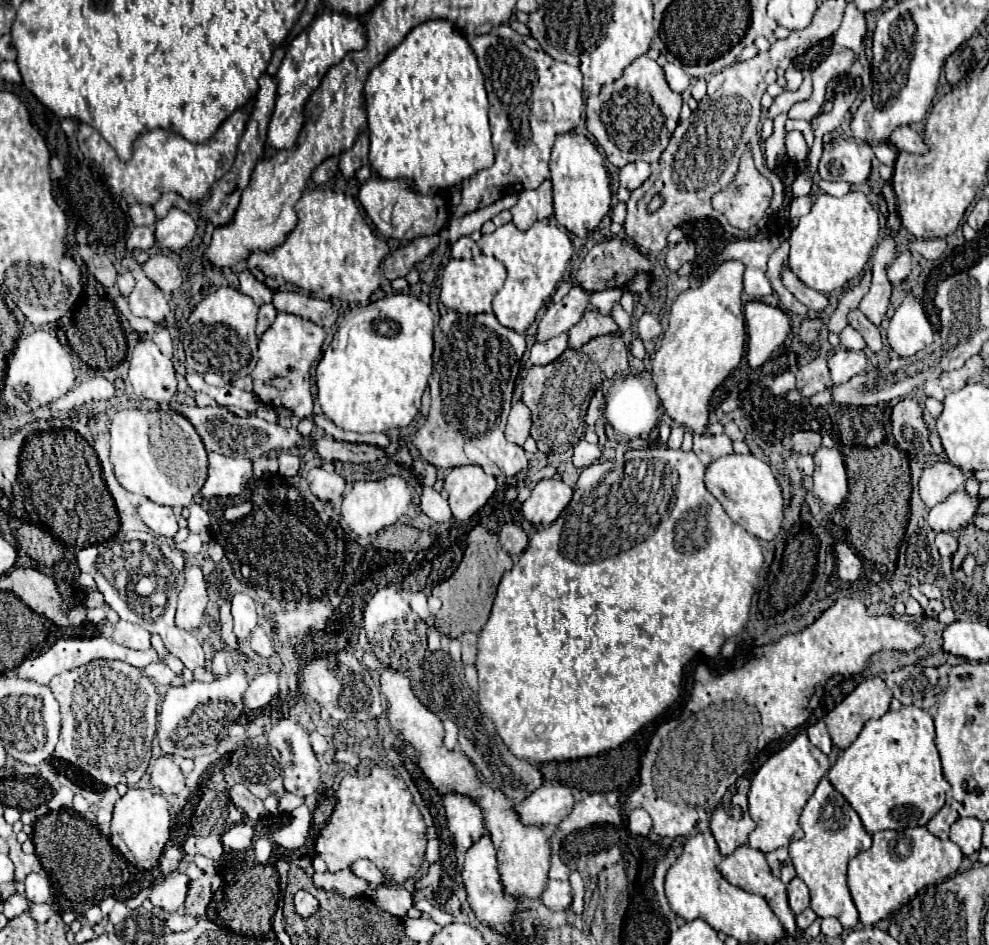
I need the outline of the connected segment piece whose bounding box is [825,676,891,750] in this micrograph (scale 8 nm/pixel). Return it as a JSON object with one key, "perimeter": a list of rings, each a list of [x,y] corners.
{"perimeter":[[[879,676],[857,684],[857,688],[825,716],[833,744],[841,750],[849,748],[867,720],[881,718],[889,710],[889,702],[891,690]]]}

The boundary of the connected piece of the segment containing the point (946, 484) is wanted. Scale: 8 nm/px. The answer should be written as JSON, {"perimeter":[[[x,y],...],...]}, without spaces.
{"perimeter":[[[941,460],[923,470],[919,478],[919,494],[929,508],[943,502],[953,490],[965,490],[965,474],[957,466]]]}

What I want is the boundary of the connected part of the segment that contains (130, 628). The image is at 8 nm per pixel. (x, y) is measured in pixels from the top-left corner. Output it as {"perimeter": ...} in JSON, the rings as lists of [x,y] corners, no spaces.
{"perimeter":[[[121,620],[117,632],[113,634],[113,640],[117,640],[119,644],[125,644],[129,648],[139,648],[139,650],[147,650],[149,644],[149,632],[145,628],[141,628],[139,624],[131,624]]]}

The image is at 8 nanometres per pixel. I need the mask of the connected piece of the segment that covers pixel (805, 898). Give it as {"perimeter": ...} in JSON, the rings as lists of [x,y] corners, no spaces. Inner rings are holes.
{"perimeter":[[[793,878],[787,884],[787,894],[789,894],[789,904],[795,914],[801,914],[805,908],[809,908],[809,890],[801,878]]]}

